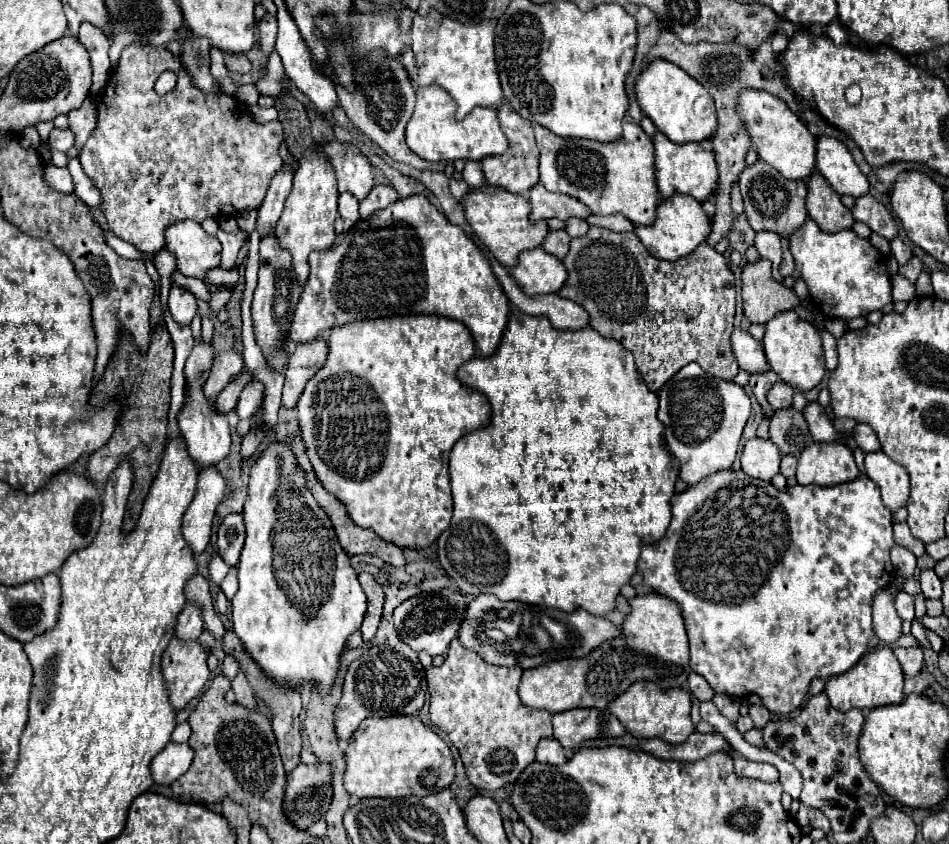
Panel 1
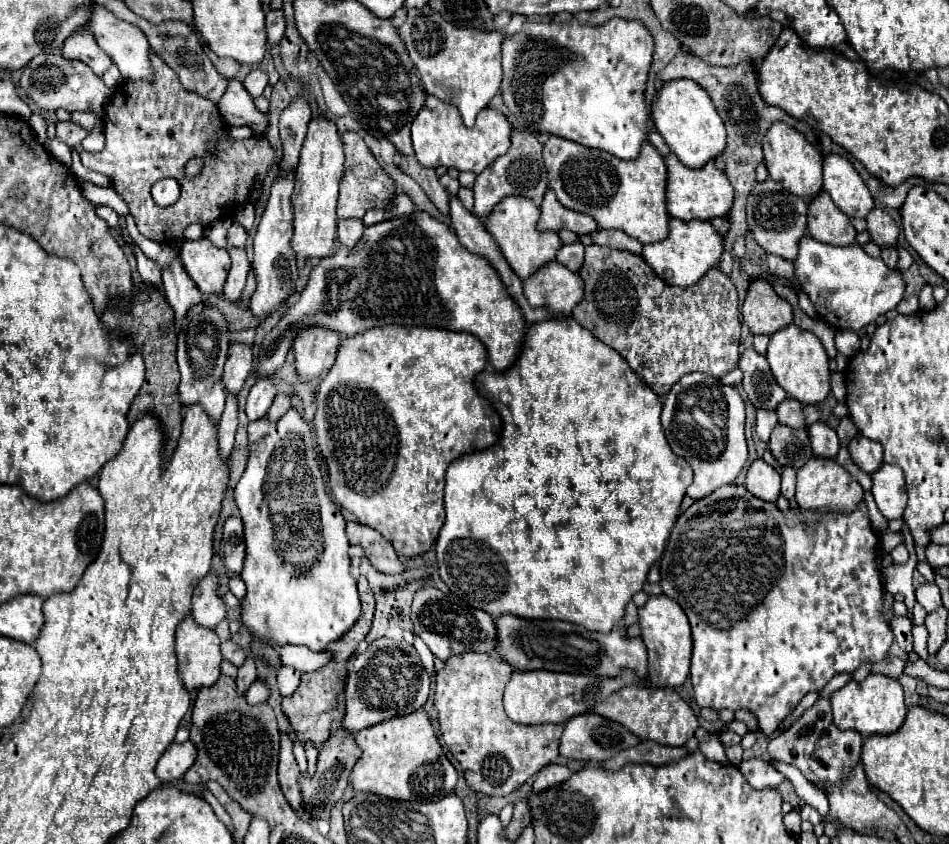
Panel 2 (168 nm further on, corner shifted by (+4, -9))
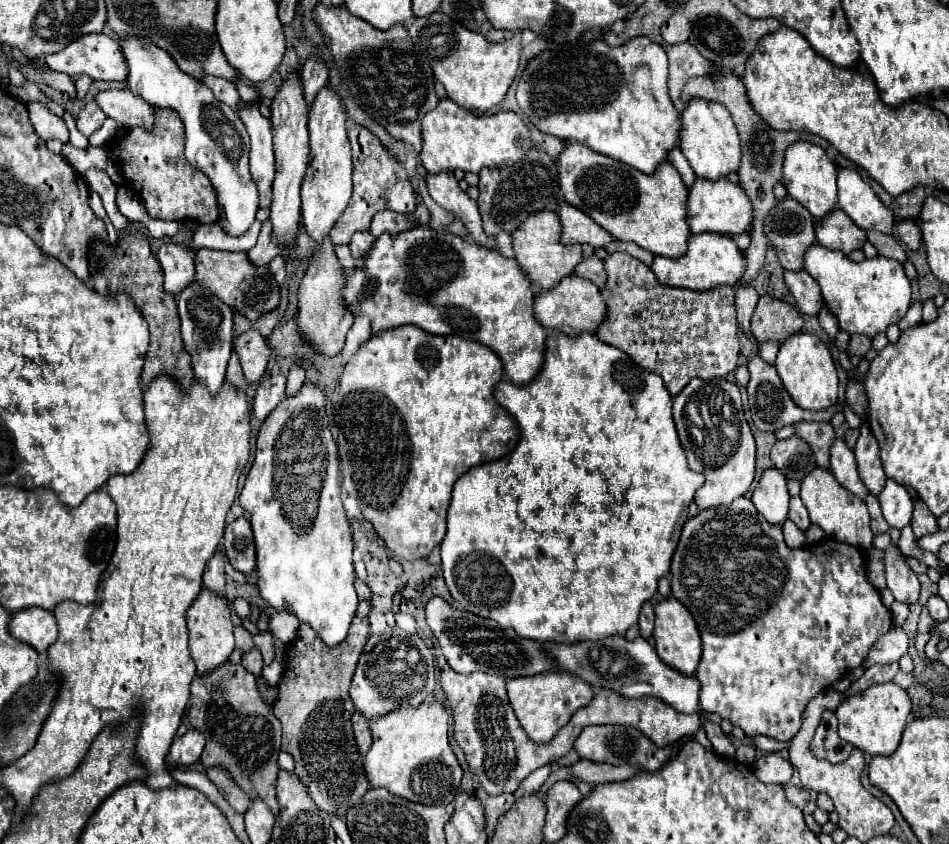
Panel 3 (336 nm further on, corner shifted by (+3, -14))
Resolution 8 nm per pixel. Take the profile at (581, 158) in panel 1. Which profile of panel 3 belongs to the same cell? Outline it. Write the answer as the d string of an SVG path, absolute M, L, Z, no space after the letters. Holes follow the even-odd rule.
M565 142L557 158L557 168L565 202L583 210L613 238L635 242L657 256L677 258L685 254L685 242L689 238L689 226L685 226L687 186L669 162L661 162L653 174L643 174L583 144Z

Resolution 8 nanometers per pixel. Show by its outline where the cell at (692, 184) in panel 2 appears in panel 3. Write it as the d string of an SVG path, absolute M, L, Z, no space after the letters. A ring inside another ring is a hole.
M695 178L695 182L689 186L687 194L687 224L691 234L701 232L717 232L717 234L739 234L747 232L751 228L751 202L745 196L743 188L729 178L719 180L705 180Z

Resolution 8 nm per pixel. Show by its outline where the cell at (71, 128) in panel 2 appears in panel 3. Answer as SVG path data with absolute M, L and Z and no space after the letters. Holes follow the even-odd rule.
M87 102L87 106L79 112L75 126L81 134L85 134L89 138L93 132L97 132L101 128L103 120L105 120L105 114L101 114L99 106L95 102Z

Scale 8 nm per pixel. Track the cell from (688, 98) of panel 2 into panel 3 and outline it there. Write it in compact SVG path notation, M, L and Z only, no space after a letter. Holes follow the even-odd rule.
M703 98L689 100L685 110L681 112L679 148L699 178L709 178L709 180L723 178L731 172L737 172L737 166L741 162L739 134L729 112L725 110L725 106Z

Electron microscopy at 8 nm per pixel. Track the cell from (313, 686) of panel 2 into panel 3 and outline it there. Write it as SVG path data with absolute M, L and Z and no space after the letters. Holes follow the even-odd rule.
M355 580L355 590L359 596L359 608L353 618L353 626L345 638L345 642L337 646L325 646L309 626L301 626L295 642L287 648L287 668L283 672L283 678L277 686L279 700L277 706L273 704L275 716L283 724L283 742L281 748L295 758L295 774L305 782L309 788L309 796L317 802L317 806L329 814L343 816L367 790L369 782L363 772L363 758L357 754L357 746L353 742L353 730L351 730L351 716L353 716L353 702L349 698L349 686L351 678L357 666L357 660L361 656L361 650L369 638L369 610L371 610L371 590L365 582Z

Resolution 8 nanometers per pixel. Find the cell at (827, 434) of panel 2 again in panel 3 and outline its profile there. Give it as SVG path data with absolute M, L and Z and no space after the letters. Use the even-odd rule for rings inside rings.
M835 438L829 450L829 470L835 474L837 482L845 486L849 492L857 494L859 498L865 500L867 488L863 486L859 474L857 474L857 464L853 452L847 448L847 444L841 438Z

